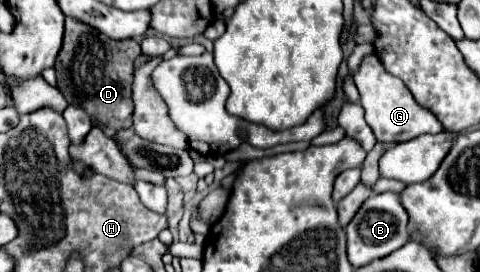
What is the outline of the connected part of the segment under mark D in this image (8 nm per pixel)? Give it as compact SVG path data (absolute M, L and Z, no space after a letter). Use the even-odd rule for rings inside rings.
M65 18L63 48L55 60L57 88L69 104L83 108L99 128L129 128L131 126L131 82L135 62L135 40L109 40L101 32L77 24L73 18ZM115 48L115 64L113 64Z

